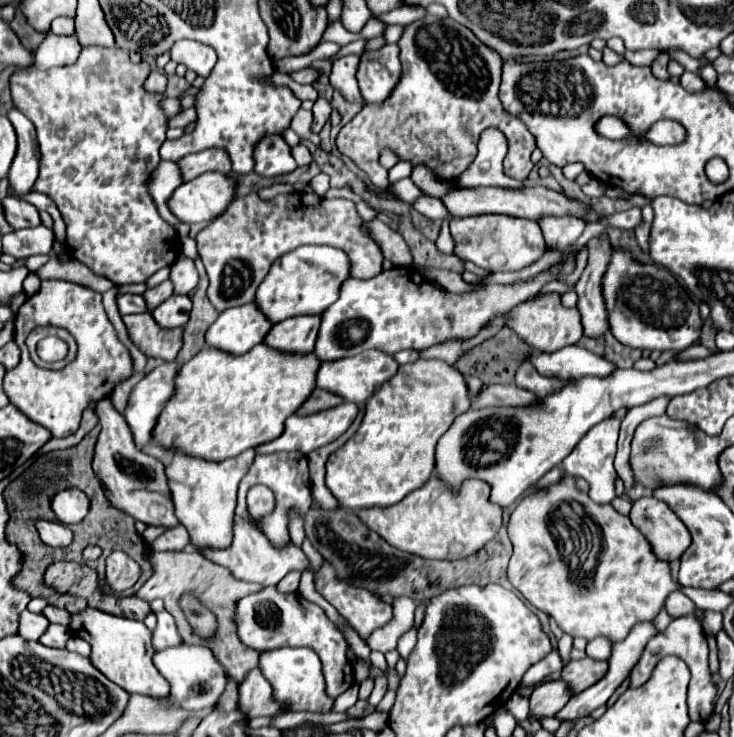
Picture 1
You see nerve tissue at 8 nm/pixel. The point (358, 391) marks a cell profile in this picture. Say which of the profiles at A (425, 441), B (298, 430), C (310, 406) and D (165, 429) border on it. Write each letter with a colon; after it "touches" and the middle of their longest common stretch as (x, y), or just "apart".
A: touches (381, 384)
B: touches (352, 402)
C: touches (331, 392)
D: touches (315, 374)

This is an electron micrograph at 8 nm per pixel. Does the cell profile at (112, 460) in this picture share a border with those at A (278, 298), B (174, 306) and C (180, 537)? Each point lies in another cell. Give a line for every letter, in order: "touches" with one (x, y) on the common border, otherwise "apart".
A: apart
B: apart
C: touches (163, 532)

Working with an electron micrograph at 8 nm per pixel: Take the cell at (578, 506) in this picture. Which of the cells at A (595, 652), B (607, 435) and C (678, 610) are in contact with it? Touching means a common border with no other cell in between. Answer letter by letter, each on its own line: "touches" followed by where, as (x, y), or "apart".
A: touches (602, 636)
B: touches (594, 500)
C: touches (669, 594)

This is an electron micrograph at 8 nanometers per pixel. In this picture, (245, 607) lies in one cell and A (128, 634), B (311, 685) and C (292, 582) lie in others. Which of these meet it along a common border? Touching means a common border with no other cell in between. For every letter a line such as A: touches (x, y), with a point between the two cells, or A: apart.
A: apart
B: touches (317, 656)
C: touches (285, 592)

